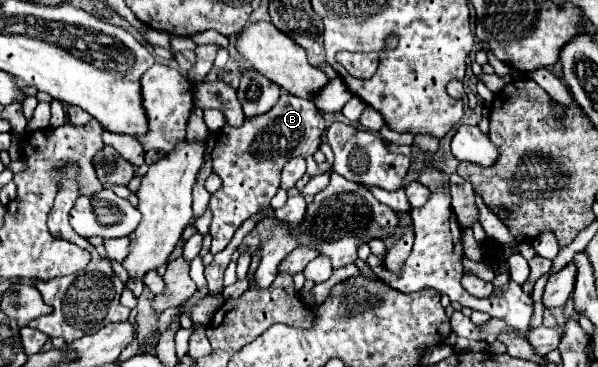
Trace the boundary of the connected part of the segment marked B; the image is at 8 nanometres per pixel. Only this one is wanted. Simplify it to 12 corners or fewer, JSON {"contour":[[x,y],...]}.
{"contour":[[282,94],[270,112],[216,132],[222,186],[212,254],[270,204],[292,156],[318,150],[324,118]]}

